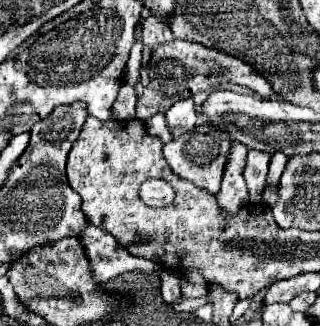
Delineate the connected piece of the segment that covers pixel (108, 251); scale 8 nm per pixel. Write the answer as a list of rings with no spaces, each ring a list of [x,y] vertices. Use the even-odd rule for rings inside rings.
[[[89,221],[83,227],[79,239],[91,265],[91,277],[97,283],[105,283],[121,273],[129,273],[135,269],[143,273],[159,273],[159,267],[155,263],[129,255],[129,251],[125,251],[125,247],[121,247],[109,231]]]

